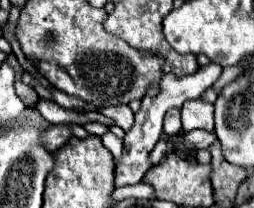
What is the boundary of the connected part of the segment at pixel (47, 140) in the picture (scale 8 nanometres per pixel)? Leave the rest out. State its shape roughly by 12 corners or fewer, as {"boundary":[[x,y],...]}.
{"boundary":[[50,125],[42,137],[48,151],[64,147],[72,131],[68,125]]}

